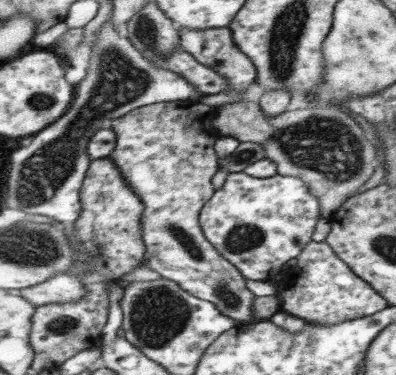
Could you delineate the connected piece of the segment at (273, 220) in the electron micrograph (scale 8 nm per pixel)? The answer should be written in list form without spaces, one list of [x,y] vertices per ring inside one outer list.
[[[244,172],[227,173],[223,185],[214,190],[213,194],[214,199],[210,199],[210,203],[206,203],[206,211],[202,211],[201,231],[206,231],[205,238],[210,239],[210,243],[214,243],[214,247],[218,247],[218,251],[222,251],[222,256],[241,272],[246,281],[250,279],[254,281],[269,281],[276,273],[283,272],[286,268],[286,261],[292,259],[292,257],[296,258],[301,253],[301,250],[312,241],[313,231],[320,220],[320,209],[316,196],[310,194],[306,184],[298,180],[296,176],[274,175],[270,178],[257,179],[253,176],[248,176]]]

